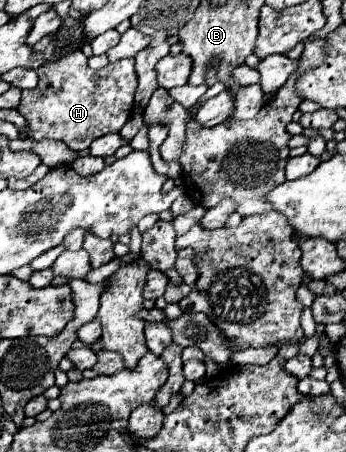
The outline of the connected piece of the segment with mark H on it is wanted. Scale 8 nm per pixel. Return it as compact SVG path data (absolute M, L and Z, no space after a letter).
M73 52L71 56L65 56L61 60L49 62L43 68L39 68L39 84L33 90L23 90L21 102L17 106L17 112L25 116L27 120L27 136L33 140L63 140L73 150L85 150L89 144L105 134L119 132L123 124L129 120L135 104L135 90L137 90L137 72L135 72L135 60L119 60L109 62L103 70L91 70L87 66L87 58L83 52Z

